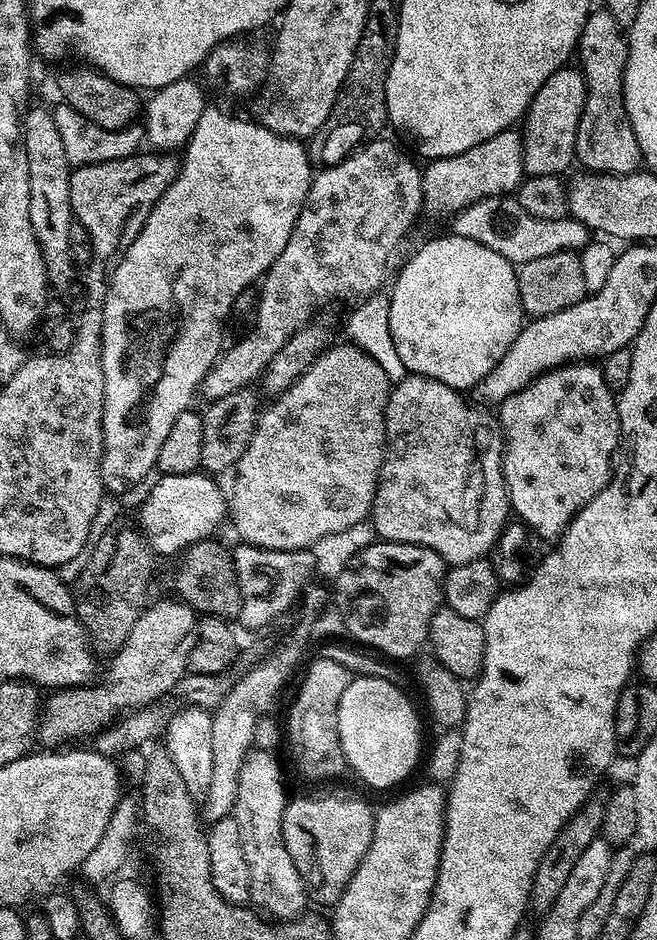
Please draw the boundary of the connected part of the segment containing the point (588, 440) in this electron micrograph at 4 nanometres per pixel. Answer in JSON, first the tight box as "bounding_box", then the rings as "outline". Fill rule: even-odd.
{"bounding_box":[498,362,620,541],"outline":[[[573,362],[564,364],[561,368],[551,368],[548,372],[543,372],[536,380],[531,380],[522,390],[510,394],[498,405],[498,423],[500,425],[500,435],[504,437],[504,485],[508,491],[508,503],[511,511],[518,515],[519,523],[525,524],[532,529],[541,541],[559,541],[560,535],[568,528],[568,523],[590,502],[590,498],[597,496],[600,491],[608,485],[608,480],[612,476],[614,467],[614,456],[618,448],[620,438],[620,423],[618,422],[618,410],[616,409],[617,397],[610,390],[610,386],[604,377],[603,367],[597,366],[592,362]]]}

